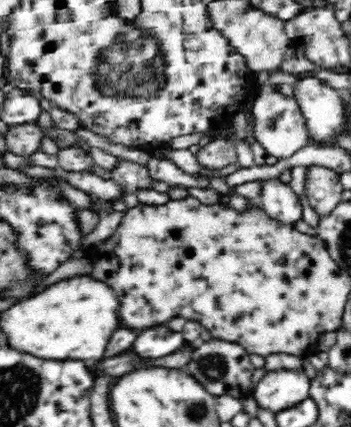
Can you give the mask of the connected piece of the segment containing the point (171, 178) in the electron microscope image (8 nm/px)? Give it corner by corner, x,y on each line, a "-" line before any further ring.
151,155
150,160
148,161
148,170
152,179
164,181
169,186
181,185
181,187
188,188
209,186
207,173
202,177
196,178
179,169
177,164
174,164
168,159
157,158
154,155

